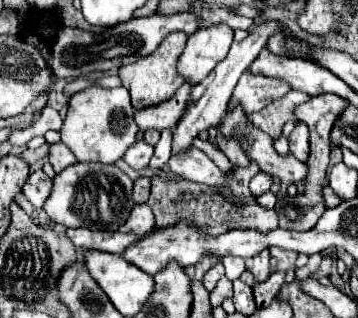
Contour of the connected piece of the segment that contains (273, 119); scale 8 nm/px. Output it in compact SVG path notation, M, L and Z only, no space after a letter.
M289 91L289 95L277 99L277 103L269 103L269 107L263 107L261 111L249 115L249 121L253 121L253 125L257 129L261 129L263 133L277 139L277 135L281 135L283 125L289 119L293 119L293 109L299 103L305 103L307 99L309 99L309 95L305 95L301 91Z

